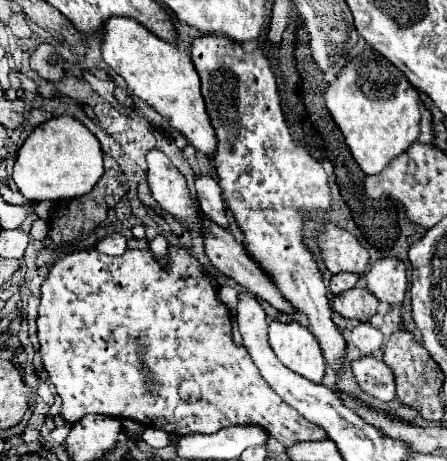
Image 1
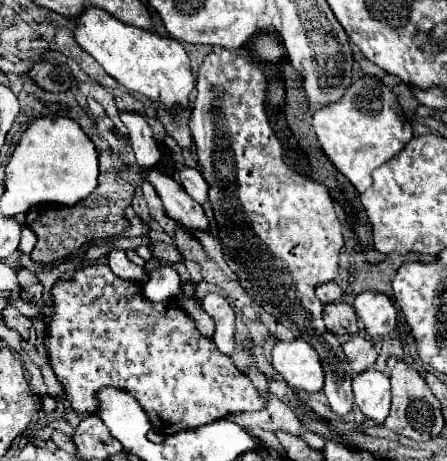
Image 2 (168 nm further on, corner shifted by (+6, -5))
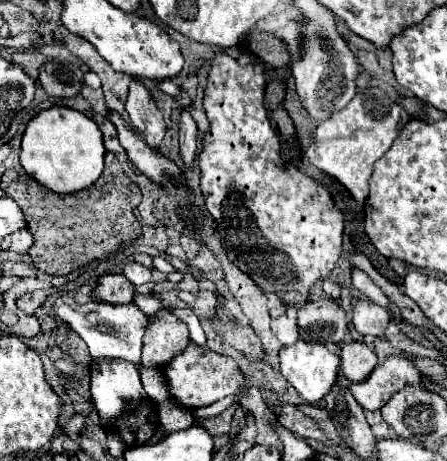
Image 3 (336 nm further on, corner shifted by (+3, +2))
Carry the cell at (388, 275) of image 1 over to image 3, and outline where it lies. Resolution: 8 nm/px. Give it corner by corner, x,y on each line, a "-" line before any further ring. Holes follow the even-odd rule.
357,300
353,306
353,316
351,316
351,324
353,328
367,336
383,336
383,330
389,324
389,314
385,308
373,304
371,300

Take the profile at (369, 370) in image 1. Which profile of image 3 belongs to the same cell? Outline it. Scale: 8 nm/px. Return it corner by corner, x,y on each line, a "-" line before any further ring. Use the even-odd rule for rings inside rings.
393,354
387,356
387,360
379,364
365,382
351,384
349,392
361,408
381,410
389,398
405,386
423,386
421,372
405,354

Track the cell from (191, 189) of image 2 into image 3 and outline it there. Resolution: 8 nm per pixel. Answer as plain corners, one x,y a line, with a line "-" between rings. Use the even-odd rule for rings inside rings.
183,110
179,116
179,144
181,144
183,162
191,166
197,150
197,124
187,110

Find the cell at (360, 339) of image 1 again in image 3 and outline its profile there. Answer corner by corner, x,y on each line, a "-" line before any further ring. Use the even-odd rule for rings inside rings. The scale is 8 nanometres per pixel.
345,344
341,348
341,372
351,382
363,382
377,366
377,356
365,344

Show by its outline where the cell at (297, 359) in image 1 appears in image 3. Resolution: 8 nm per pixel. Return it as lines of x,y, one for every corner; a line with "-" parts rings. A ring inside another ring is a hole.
299,340
293,346
285,346
279,350
279,370
283,378
297,390
297,394
307,404
313,404
331,392
339,376
339,356
333,354
325,344
311,344

